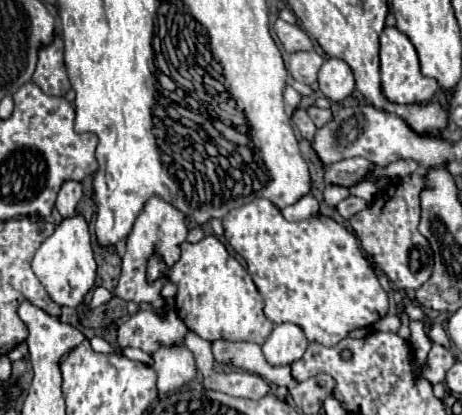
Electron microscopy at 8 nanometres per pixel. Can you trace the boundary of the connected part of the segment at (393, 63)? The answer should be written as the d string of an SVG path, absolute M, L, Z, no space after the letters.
M385 27L381 33L381 89L391 103L415 103L423 105L433 99L437 91L437 81L423 77L419 71L419 59L413 43L407 35L397 31L397 27Z

